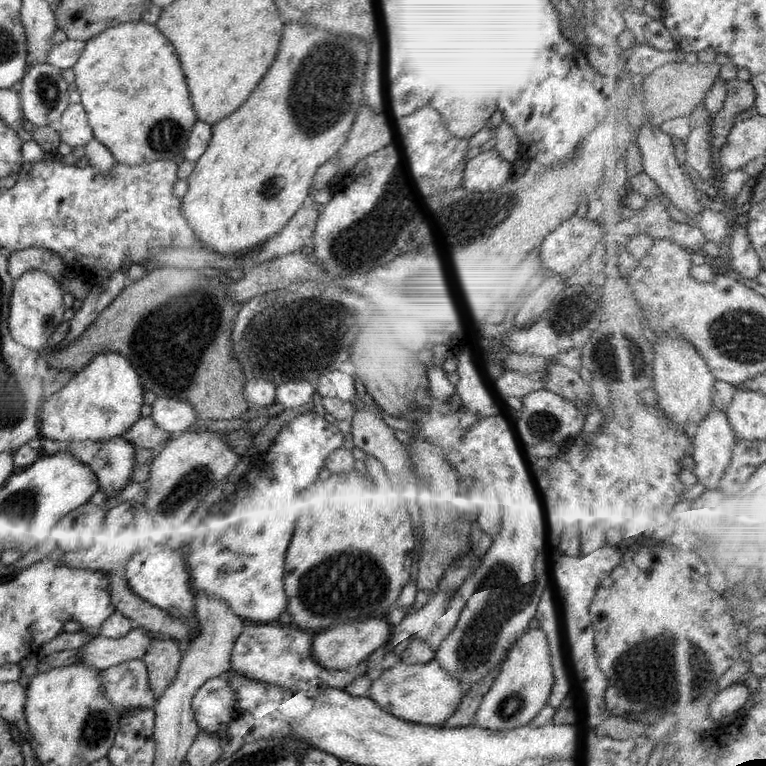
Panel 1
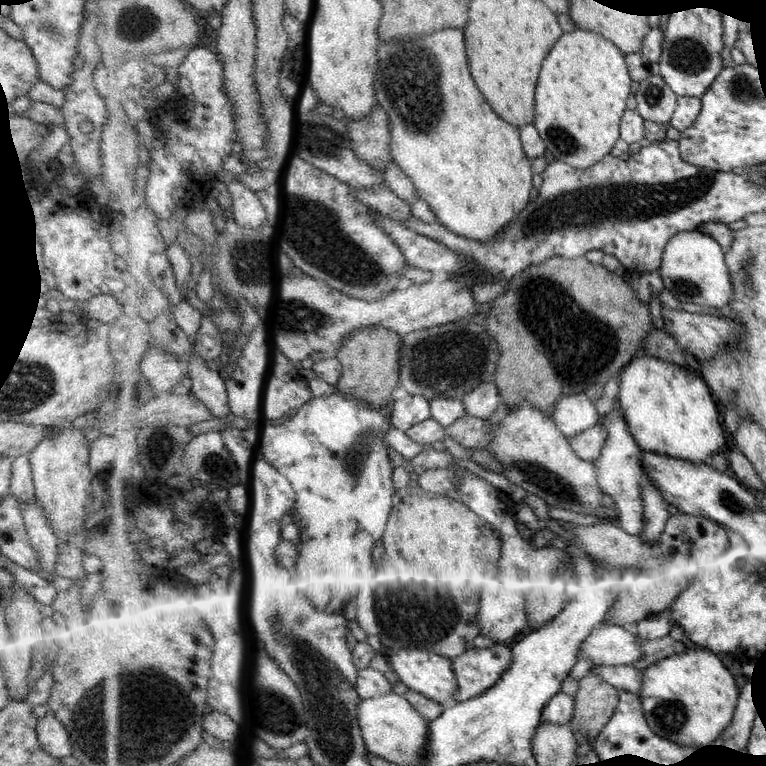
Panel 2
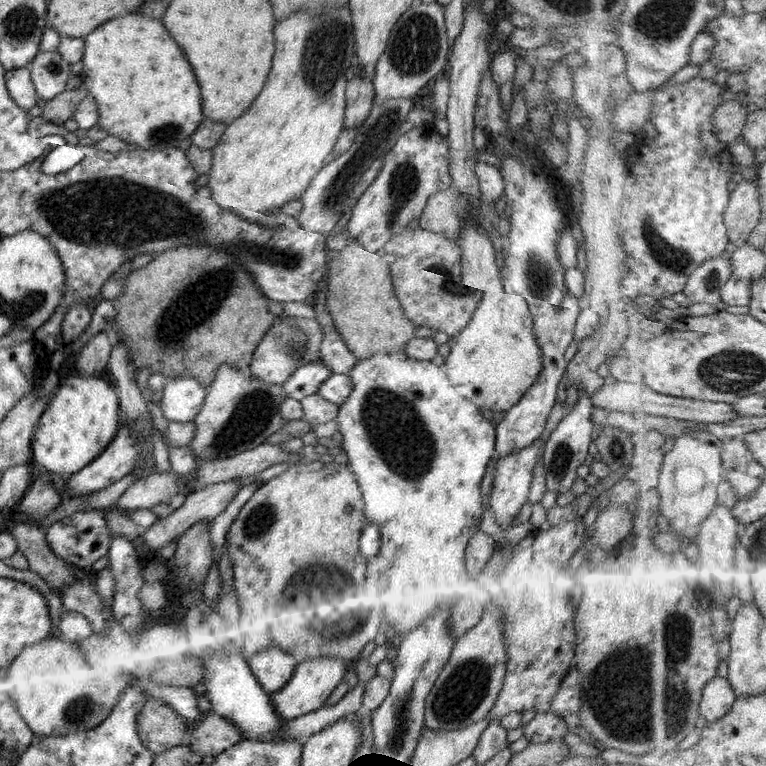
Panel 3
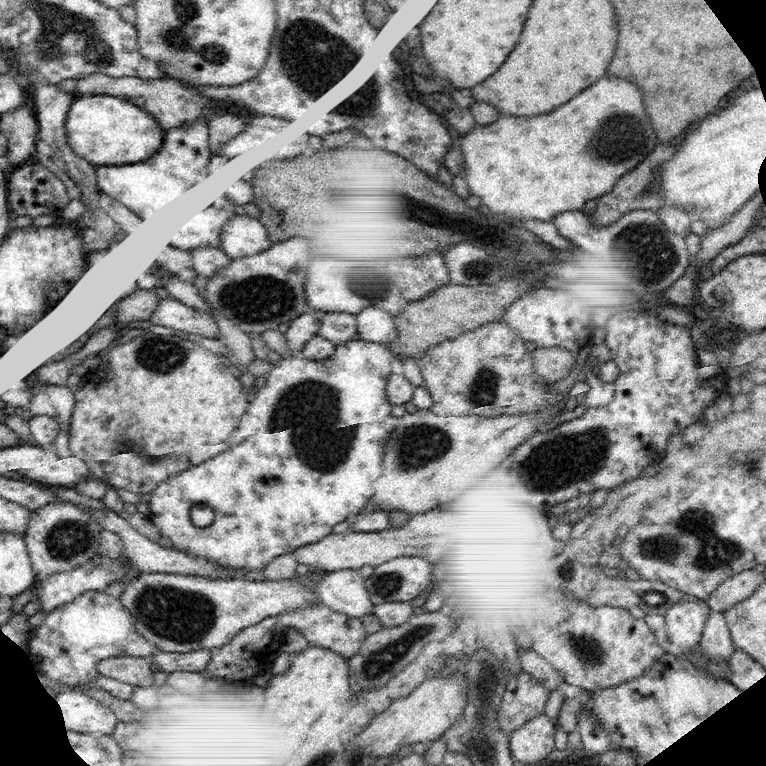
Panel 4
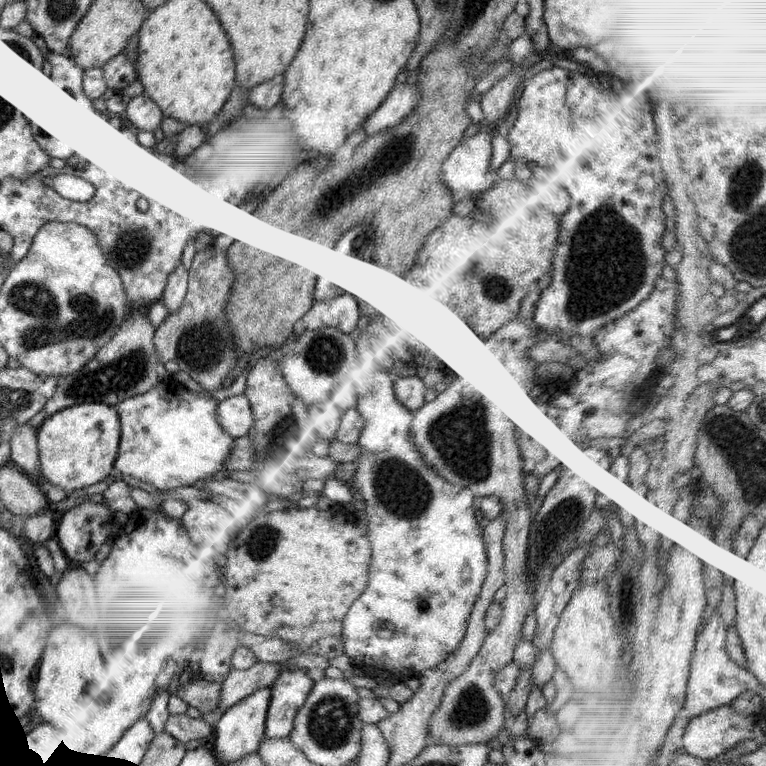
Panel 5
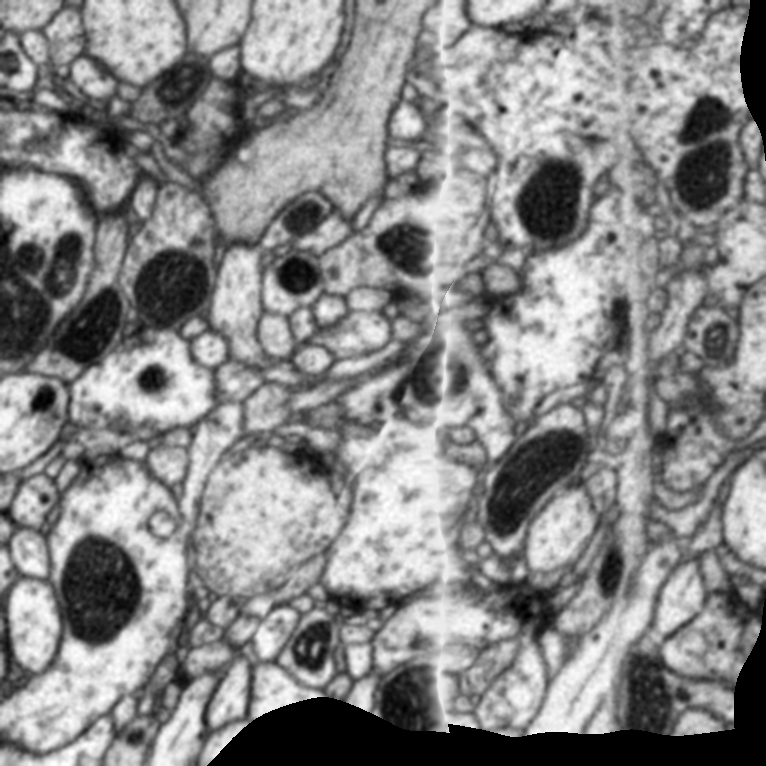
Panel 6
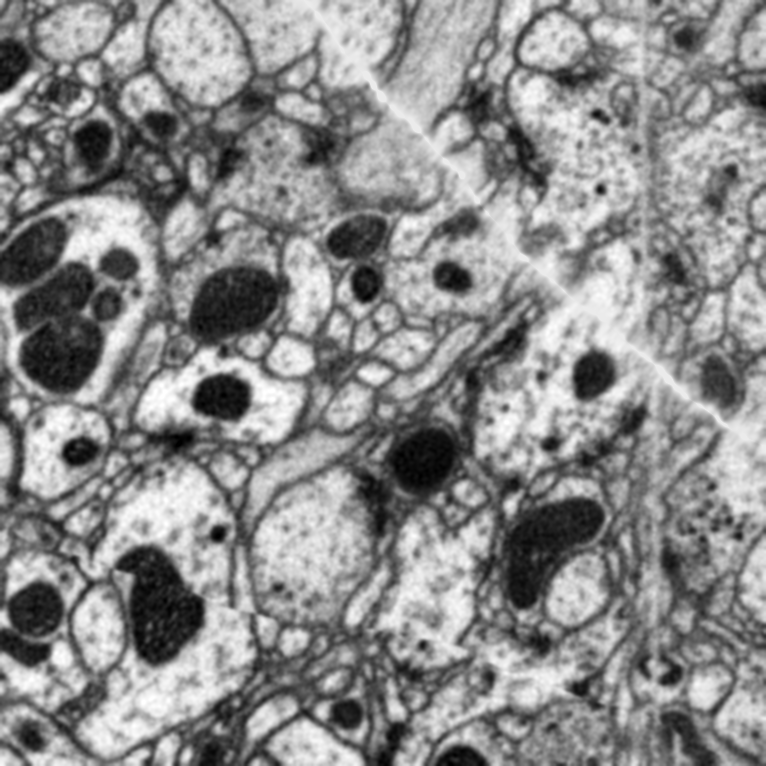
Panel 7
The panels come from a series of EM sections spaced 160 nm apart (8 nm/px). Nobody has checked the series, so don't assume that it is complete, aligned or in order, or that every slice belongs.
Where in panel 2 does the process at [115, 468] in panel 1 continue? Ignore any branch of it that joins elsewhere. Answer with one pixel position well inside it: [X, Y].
[657, 514]

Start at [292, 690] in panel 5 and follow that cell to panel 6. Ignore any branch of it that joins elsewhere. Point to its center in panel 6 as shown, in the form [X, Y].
[269, 634]

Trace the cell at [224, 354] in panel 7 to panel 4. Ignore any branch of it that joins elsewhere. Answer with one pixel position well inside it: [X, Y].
[171, 191]

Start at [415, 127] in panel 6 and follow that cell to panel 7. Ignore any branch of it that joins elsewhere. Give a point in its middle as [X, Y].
[453, 129]

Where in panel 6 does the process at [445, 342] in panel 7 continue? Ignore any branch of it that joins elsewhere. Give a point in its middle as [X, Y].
[236, 307]

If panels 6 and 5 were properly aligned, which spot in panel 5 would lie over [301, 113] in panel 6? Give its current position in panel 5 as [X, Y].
[363, 127]

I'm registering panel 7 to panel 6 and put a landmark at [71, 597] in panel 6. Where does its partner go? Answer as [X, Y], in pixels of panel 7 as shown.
[136, 621]

